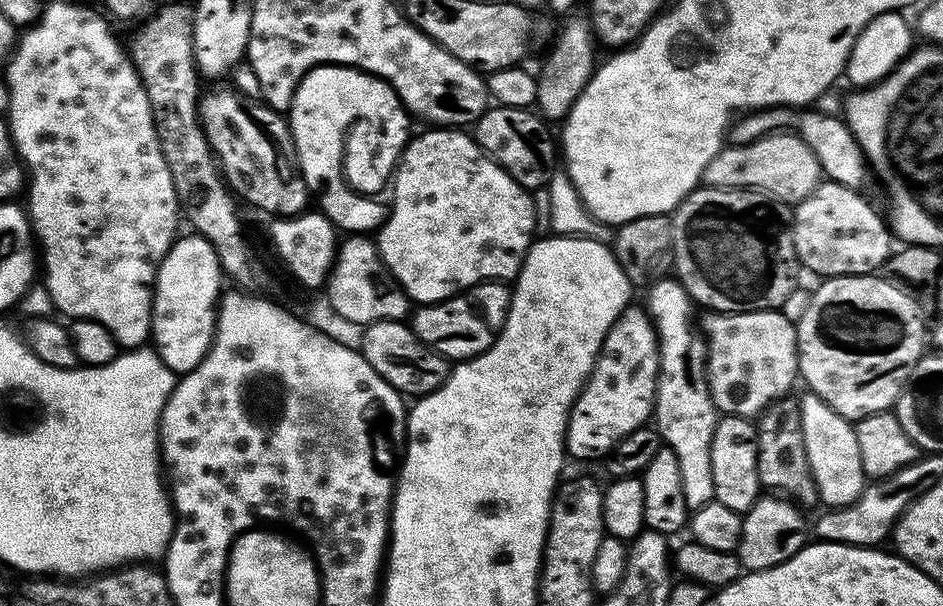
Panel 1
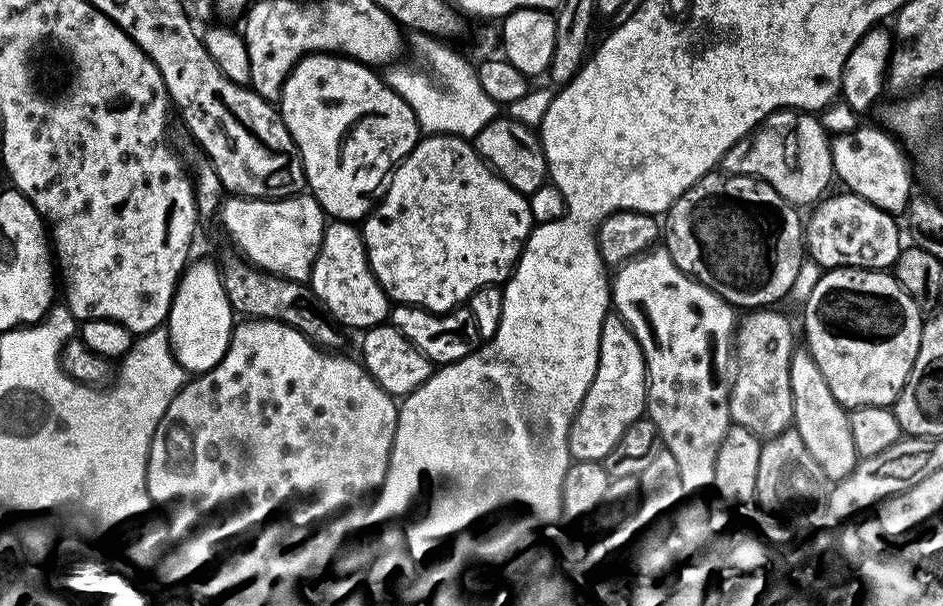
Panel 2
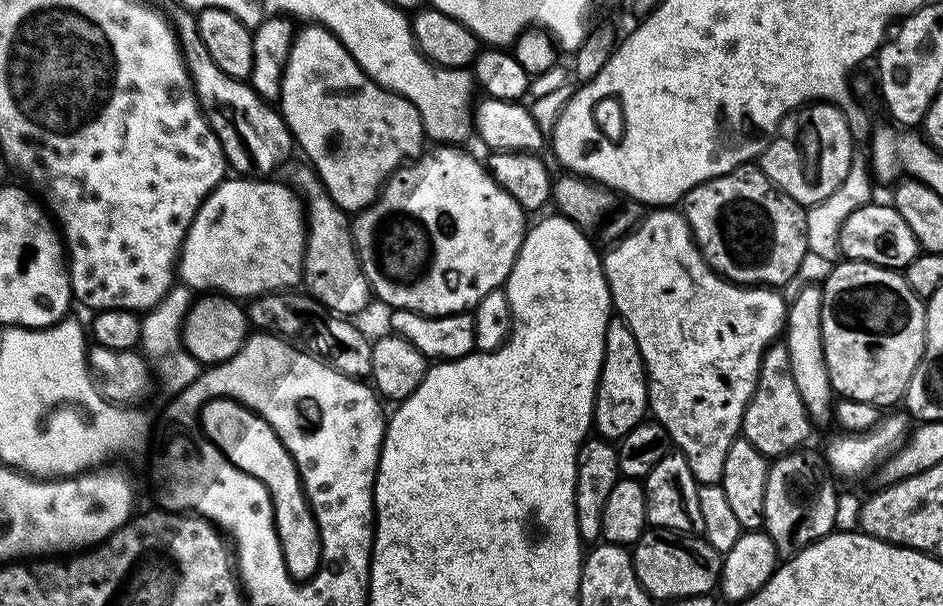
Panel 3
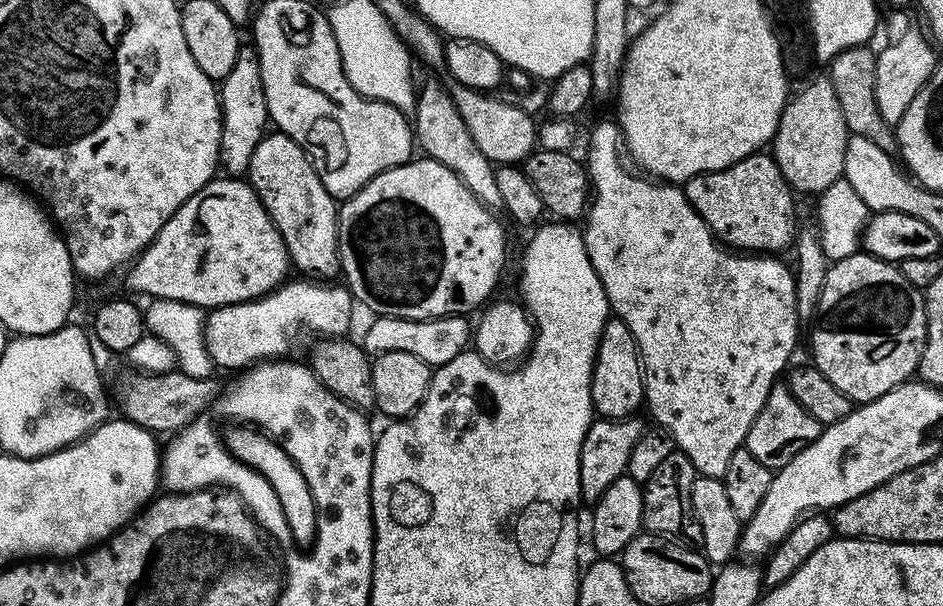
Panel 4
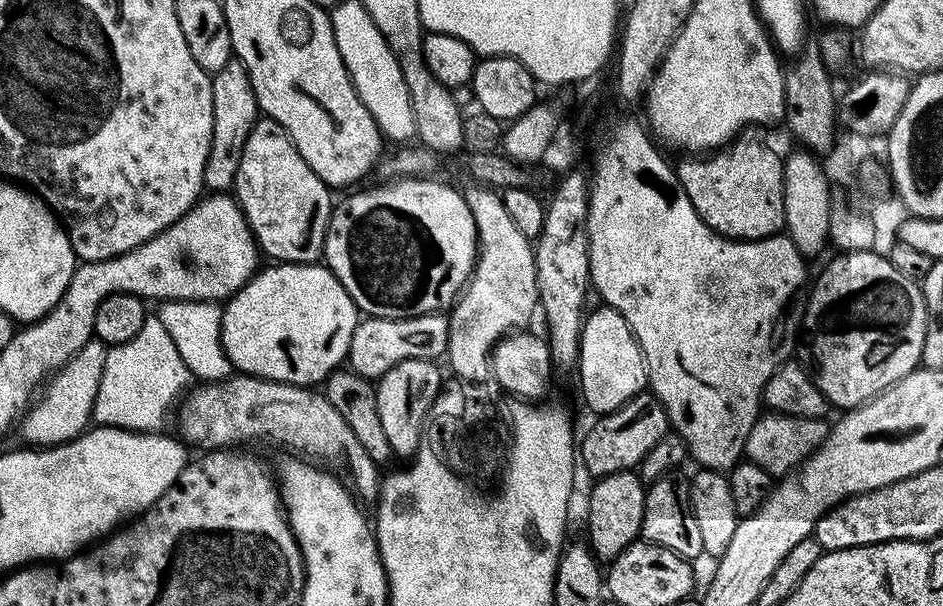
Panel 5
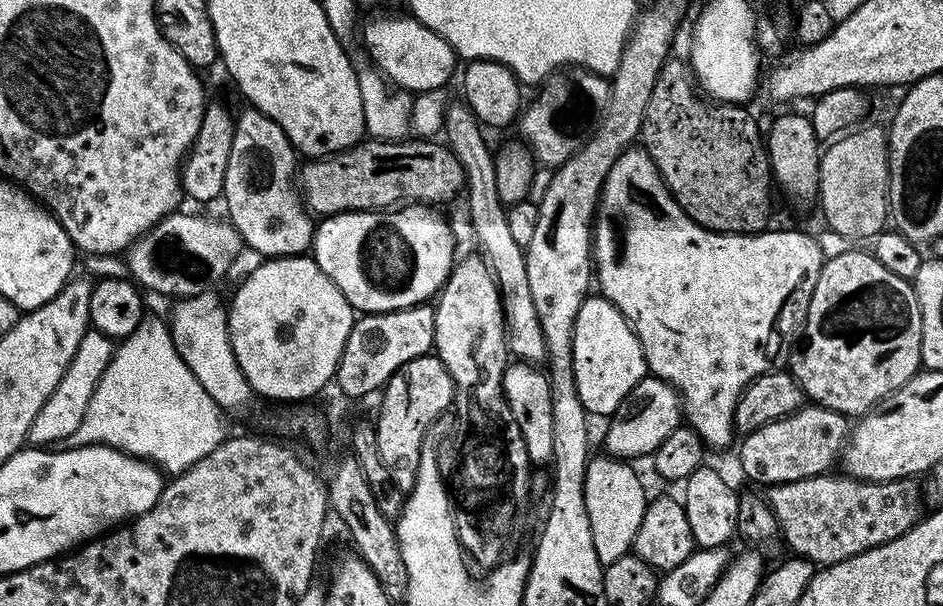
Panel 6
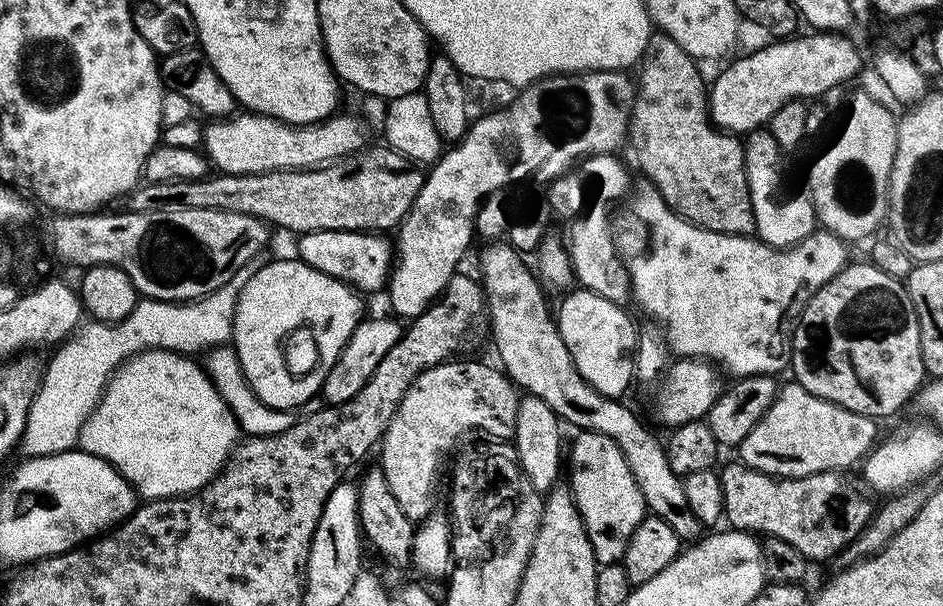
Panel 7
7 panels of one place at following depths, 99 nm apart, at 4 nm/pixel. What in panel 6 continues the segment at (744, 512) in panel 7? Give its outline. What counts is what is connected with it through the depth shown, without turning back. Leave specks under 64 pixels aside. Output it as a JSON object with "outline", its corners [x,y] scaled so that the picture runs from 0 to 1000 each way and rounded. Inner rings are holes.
{"outline":[[[898,782],[882,784],[860,785],[841,799],[821,799],[812,812],[829,891],[831,884],[839,909],[860,931],[877,934],[897,927],[897,921],[960,884],[976,863],[978,805],[970,799],[970,790],[909,792]]]}

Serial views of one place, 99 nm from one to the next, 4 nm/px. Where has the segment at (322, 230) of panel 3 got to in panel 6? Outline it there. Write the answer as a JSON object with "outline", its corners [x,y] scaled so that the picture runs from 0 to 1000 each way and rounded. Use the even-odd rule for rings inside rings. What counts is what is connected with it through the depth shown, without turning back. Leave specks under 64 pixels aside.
{"outline":[[[263,175],[260,180],[250,198],[251,218],[247,224],[245,219],[240,244],[242,266],[235,335],[242,342],[241,361],[255,388],[258,408],[268,409],[276,426],[326,417],[331,408],[335,370],[312,309],[311,285],[309,290],[301,279],[295,252],[284,251],[281,257],[276,257],[275,251],[276,238],[298,223],[297,211],[286,193],[280,191],[270,178]]]}

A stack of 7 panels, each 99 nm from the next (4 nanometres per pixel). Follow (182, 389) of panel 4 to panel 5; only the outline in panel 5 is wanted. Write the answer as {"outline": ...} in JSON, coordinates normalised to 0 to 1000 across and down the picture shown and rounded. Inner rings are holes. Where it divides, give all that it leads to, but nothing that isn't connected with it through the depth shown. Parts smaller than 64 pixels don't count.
{"outline":[[[247,617],[240,627],[216,630],[208,639],[212,640],[205,639],[189,667],[190,718],[200,734],[209,733],[212,743],[242,743],[247,736],[259,736],[255,733],[262,726],[290,726],[301,739],[319,746],[314,748],[319,754],[328,752],[331,757],[328,761],[344,769],[361,766],[365,759],[372,810],[383,827],[394,828],[402,820],[404,774],[392,756],[392,749],[388,749],[384,729],[375,723],[375,710],[367,703],[367,690],[363,690],[363,683],[350,670],[343,645],[258,617]]]}

